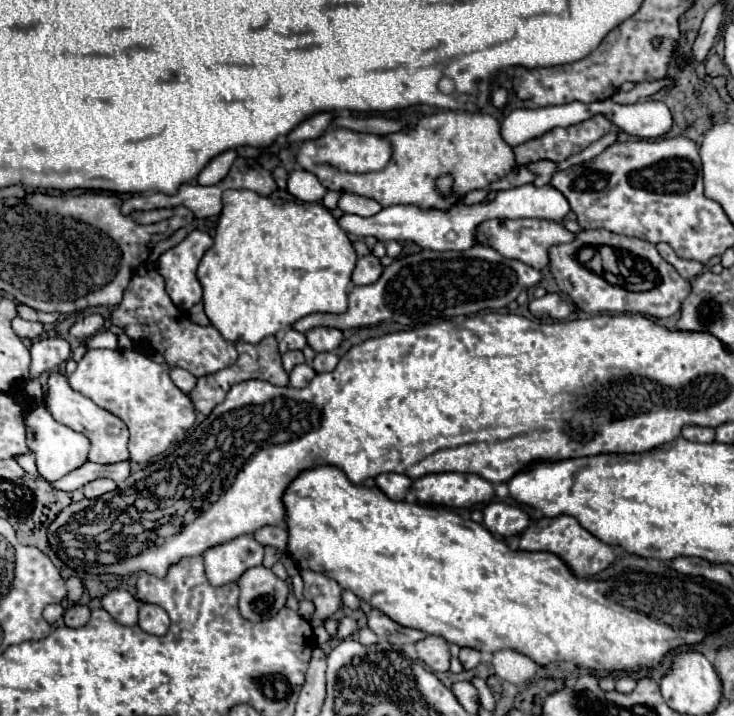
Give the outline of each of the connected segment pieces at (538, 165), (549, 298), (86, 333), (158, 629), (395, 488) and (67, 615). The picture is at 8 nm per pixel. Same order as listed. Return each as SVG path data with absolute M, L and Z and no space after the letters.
M538 160L538 162L530 162L526 164L526 168L530 172L536 174L534 178L534 186L546 186L550 182L550 178L558 172L558 164L552 160Z
M546 294L542 298L534 298L530 302L530 312L536 318L554 318L554 320L566 320L572 312L572 306L562 300L560 294Z
M90 314L90 316L84 316L82 320L74 322L74 324L70 326L70 334L76 336L76 338L86 340L86 338L94 336L94 334L96 334L98 330L102 330L102 328L104 328L104 318L102 318L100 314Z
M140 604L140 622L138 626L154 636L164 636L170 626L170 618L164 608L156 604Z
M380 474L376 478L376 486L390 498L390 500L404 500L412 480L402 474Z
M74 604L64 612L64 624L68 628L80 628L88 622L88 618L90 618L90 608L82 604Z

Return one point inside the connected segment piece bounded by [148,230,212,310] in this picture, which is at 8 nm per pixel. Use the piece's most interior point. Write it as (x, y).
(178, 266)

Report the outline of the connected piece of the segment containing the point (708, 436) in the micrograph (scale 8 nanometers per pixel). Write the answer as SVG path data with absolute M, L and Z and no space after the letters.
M686 426L682 430L682 436L686 440L694 442L714 442L714 428L702 428L702 426Z

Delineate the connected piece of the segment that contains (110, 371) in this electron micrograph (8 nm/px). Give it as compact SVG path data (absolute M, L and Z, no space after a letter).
M88 350L68 384L72 390L94 400L100 408L118 416L130 430L130 460L148 464L168 446L186 436L196 420L192 398L184 394L168 376L168 364L156 364L136 350Z

